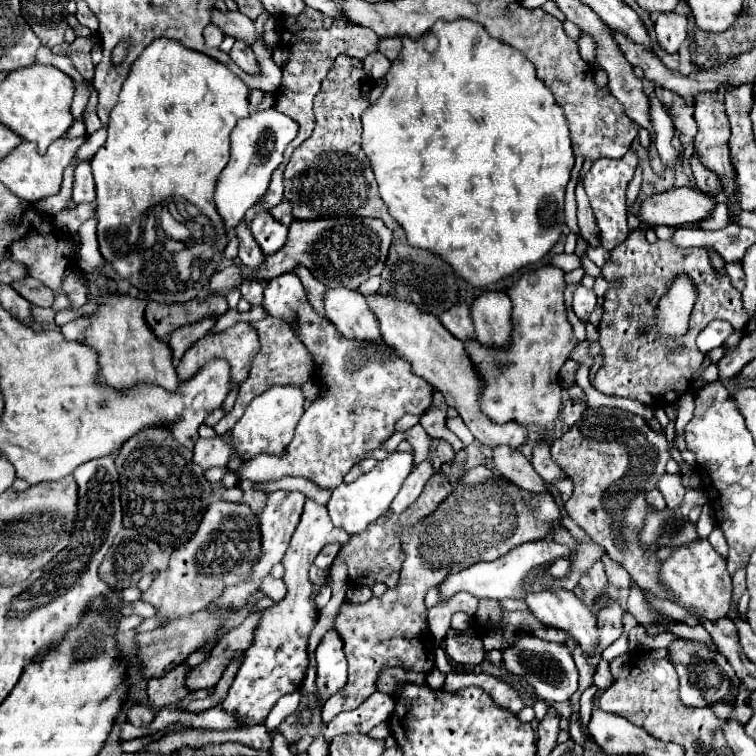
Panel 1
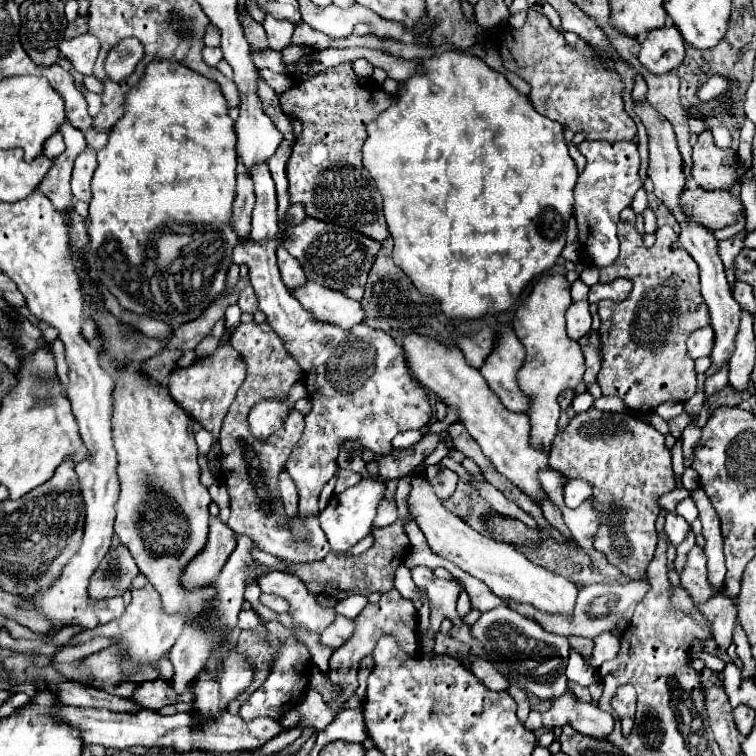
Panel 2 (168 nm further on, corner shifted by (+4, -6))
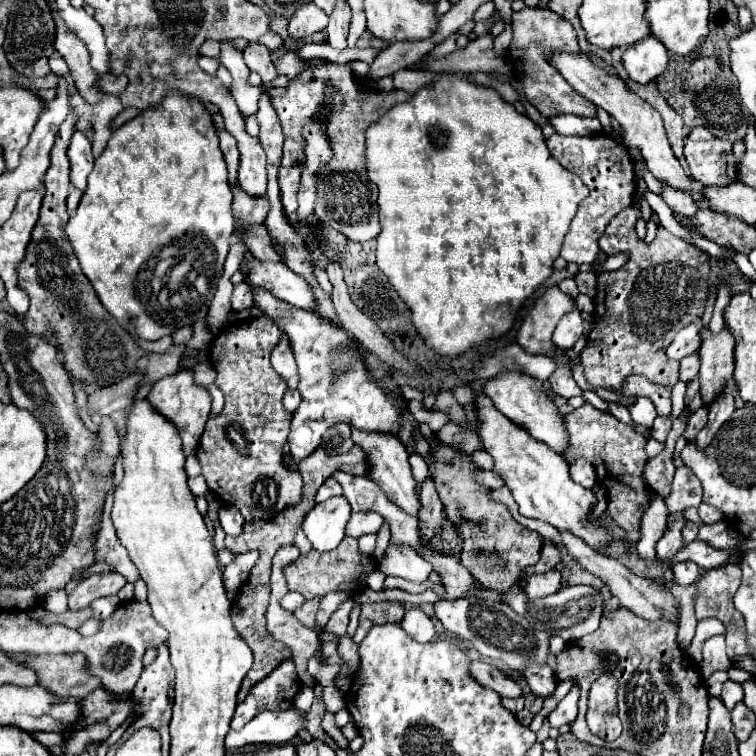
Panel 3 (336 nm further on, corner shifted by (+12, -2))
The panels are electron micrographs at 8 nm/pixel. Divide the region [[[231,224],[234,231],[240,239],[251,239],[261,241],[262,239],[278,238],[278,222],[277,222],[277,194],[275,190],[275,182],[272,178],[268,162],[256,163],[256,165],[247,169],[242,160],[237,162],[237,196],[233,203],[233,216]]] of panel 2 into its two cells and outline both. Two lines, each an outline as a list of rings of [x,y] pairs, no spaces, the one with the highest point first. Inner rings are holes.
[[[242,160],[237,162],[237,196],[233,203],[231,224],[240,239],[247,239],[255,205],[253,181]]]
[[[268,162],[256,163],[248,170],[255,194],[249,236],[255,241],[278,238],[277,194]]]

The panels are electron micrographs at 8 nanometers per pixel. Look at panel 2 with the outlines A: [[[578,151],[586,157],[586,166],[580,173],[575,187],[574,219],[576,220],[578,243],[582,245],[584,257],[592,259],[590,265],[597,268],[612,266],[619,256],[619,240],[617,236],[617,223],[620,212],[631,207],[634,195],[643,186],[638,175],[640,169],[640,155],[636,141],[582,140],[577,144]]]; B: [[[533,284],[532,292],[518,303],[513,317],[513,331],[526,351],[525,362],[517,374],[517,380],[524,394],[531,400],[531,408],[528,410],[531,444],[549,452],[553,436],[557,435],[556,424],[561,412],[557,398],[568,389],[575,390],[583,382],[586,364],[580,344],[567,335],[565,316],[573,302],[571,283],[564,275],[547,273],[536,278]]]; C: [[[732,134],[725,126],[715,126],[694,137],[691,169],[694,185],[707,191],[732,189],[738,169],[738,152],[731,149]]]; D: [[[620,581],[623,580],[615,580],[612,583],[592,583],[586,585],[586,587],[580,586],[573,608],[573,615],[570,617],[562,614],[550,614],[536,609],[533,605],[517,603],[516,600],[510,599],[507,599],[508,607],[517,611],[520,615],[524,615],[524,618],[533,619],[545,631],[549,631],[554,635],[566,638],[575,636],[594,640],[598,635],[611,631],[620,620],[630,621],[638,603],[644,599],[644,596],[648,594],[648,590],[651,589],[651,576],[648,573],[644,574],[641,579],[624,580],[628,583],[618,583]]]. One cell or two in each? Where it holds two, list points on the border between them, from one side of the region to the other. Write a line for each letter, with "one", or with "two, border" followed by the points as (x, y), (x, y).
A: one
B: one
C: two, border (710, 130), (712, 140), (718, 147), (723, 149), (730, 148)
D: one

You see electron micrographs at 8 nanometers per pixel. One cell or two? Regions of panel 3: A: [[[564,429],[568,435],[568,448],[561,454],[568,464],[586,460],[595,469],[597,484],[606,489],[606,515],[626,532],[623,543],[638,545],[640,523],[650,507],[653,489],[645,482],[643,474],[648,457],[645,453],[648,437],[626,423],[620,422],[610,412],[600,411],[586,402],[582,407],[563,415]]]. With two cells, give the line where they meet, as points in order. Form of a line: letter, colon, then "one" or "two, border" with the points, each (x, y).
A: one

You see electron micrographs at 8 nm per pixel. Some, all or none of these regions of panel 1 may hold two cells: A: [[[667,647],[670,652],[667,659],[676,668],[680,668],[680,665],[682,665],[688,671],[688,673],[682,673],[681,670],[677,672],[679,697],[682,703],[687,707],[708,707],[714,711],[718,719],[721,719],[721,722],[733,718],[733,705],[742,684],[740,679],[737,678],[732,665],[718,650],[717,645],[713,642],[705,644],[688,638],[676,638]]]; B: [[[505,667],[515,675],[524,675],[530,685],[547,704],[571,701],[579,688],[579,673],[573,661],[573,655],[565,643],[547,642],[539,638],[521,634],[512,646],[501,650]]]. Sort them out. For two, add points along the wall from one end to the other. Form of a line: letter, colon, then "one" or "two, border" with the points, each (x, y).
A: one
B: one

